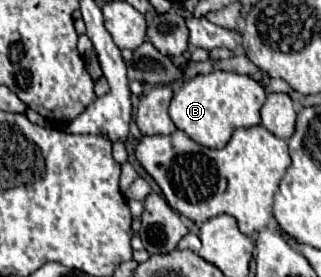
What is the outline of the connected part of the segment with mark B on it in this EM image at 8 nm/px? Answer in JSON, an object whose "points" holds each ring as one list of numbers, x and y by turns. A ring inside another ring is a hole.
{"points":[[214,71,208,75,196,75,184,83,170,103,170,119,196,143,210,149,222,149,230,141,234,129,260,125,260,107,264,101,266,91,260,85,254,85,250,77]]}

